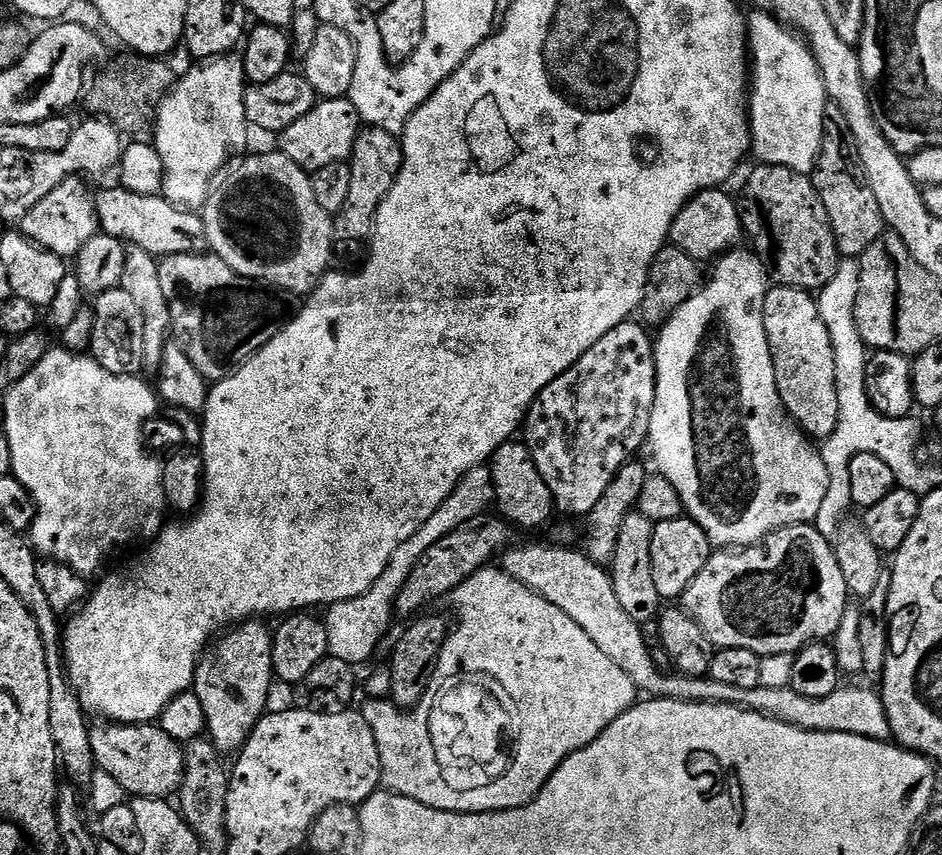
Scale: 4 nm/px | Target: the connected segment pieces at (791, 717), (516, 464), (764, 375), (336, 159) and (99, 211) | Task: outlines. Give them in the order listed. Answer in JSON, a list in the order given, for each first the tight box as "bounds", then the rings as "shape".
[{"bounds":[502,544,892,741],"shape":[[[524,544],[521,548],[513,546],[503,553],[502,571],[510,578],[517,580],[522,586],[526,586],[531,592],[536,592],[542,598],[546,598],[546,602],[558,606],[558,610],[562,610],[562,614],[574,618],[574,622],[578,622],[578,626],[582,626],[582,630],[586,630],[586,634],[590,634],[594,646],[598,646],[598,650],[602,650],[602,654],[606,654],[606,658],[610,658],[610,662],[618,665],[632,679],[634,686],[641,693],[648,692],[644,694],[661,700],[689,700],[699,704],[733,704],[739,708],[748,708],[752,712],[781,720],[790,726],[798,726],[802,730],[810,730],[811,732],[858,734],[871,740],[883,741],[887,741],[892,736],[890,718],[886,718],[884,697],[879,691],[871,692],[868,688],[841,686],[834,690],[834,694],[826,694],[826,698],[806,698],[806,694],[798,694],[798,690],[794,690],[790,686],[775,689],[760,685],[759,688],[754,690],[738,690],[738,686],[725,686],[723,682],[703,676],[682,676],[679,674],[667,676],[656,665],[656,660],[652,657],[652,652],[648,649],[643,634],[640,633],[641,625],[634,618],[630,618],[630,614],[626,614],[626,610],[622,610],[622,606],[618,603],[618,594],[614,594],[611,575],[601,565],[595,564],[583,551],[575,552],[577,550],[575,547],[551,547],[547,548],[544,544]]]},{"bounds":[490,438,554,529],"shape":[[[513,438],[503,444],[492,456],[490,469],[495,492],[495,507],[500,507],[499,515],[509,524],[517,529],[540,528],[553,519],[551,518],[552,512],[554,513],[552,495],[542,474],[538,474],[538,466],[534,466],[534,458],[527,443]]]},{"bounds":[647,250,829,550],"shape":[[[733,250],[731,252],[724,253],[711,265],[712,273],[707,273],[706,279],[697,287],[696,291],[689,296],[686,302],[682,302],[682,306],[678,306],[678,310],[672,313],[663,324],[659,325],[657,335],[654,340],[654,355],[656,358],[656,397],[654,398],[654,406],[652,407],[652,417],[650,418],[650,426],[648,427],[647,443],[652,444],[652,456],[656,459],[655,471],[666,477],[670,482],[670,486],[674,486],[674,490],[678,490],[678,494],[682,498],[684,503],[684,511],[698,526],[702,526],[702,530],[707,534],[709,542],[720,550],[739,550],[747,548],[749,544],[757,543],[764,539],[765,536],[769,536],[774,530],[778,530],[782,526],[787,524],[807,524],[815,521],[816,514],[819,510],[822,500],[826,498],[828,494],[828,481],[829,474],[827,472],[827,463],[823,461],[821,456],[821,449],[817,447],[815,443],[809,437],[804,435],[804,431],[792,421],[791,416],[788,415],[788,411],[784,408],[782,398],[778,394],[778,382],[774,378],[774,362],[772,361],[772,355],[770,354],[770,346],[768,345],[768,339],[766,338],[766,326],[764,325],[764,307],[766,306],[766,294],[770,287],[770,272],[765,264],[762,263],[760,257],[756,255],[755,251],[747,250],[748,252],[740,252],[741,250]]]},{"bounds":[278,99,362,174],"shape":[[[321,99],[312,107],[310,114],[302,114],[302,118],[294,122],[294,126],[286,126],[286,130],[279,133],[278,148],[286,158],[290,158],[290,162],[294,162],[299,168],[311,174],[322,170],[322,166],[351,161],[354,142],[361,131],[362,121],[358,110],[354,110],[351,100]]]},{"bounds":[95,186,208,258],"shape":[[[121,186],[104,188],[95,193],[96,219],[105,236],[116,236],[129,245],[163,258],[178,254],[203,253],[208,248],[203,215],[171,204],[163,195],[144,195],[140,190]]]}]

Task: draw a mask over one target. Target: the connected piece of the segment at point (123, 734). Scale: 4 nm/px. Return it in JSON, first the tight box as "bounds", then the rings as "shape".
{"bounds":[89,722,184,798],"shape":[[[96,722],[91,725],[89,736],[92,753],[99,771],[110,774],[122,786],[129,797],[155,796],[168,798],[179,793],[180,783],[184,780],[184,748],[181,741],[170,738],[155,723],[118,724],[115,722]]]}

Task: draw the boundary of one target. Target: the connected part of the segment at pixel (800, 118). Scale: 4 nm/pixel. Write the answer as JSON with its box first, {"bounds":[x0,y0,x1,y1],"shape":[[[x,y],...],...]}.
{"bounds":[746,10,830,173],"shape":[[[756,10],[751,15],[752,17],[749,15],[746,20],[746,35],[748,38],[748,51],[750,53],[750,95],[747,97],[746,103],[748,105],[748,122],[752,134],[751,155],[753,157],[756,155],[757,161],[760,164],[786,166],[795,172],[811,173],[816,167],[817,158],[820,156],[820,148],[824,145],[824,126],[826,123],[824,111],[830,108],[828,91],[824,88],[824,79],[820,73],[820,67],[816,64],[816,59],[812,57],[812,49],[808,47],[807,43],[793,29],[781,24],[775,16],[766,12]]]}

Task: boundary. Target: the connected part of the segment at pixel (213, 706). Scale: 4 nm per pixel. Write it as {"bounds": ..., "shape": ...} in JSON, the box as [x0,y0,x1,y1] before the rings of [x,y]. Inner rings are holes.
{"bounds":[194,622,274,753],"shape":[[[241,622],[229,627],[223,633],[220,641],[217,639],[201,655],[200,663],[196,665],[196,678],[194,691],[198,702],[202,704],[204,722],[207,735],[221,753],[239,753],[240,749],[248,742],[248,736],[256,727],[256,723],[269,711],[268,695],[274,685],[274,673],[272,671],[272,638],[273,633],[264,622]]]}

